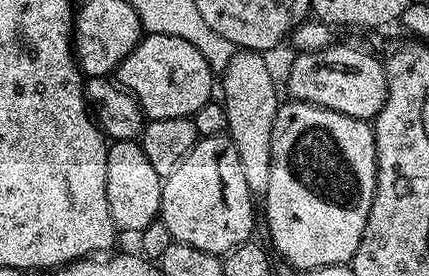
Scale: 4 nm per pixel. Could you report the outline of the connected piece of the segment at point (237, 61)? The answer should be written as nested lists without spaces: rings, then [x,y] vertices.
[[[236,51],[229,66],[221,72],[221,103],[227,115],[226,135],[233,142],[241,158],[241,170],[245,170],[245,183],[252,197],[266,197],[269,190],[269,166],[271,165],[271,143],[273,142],[273,122],[281,103],[275,80],[267,69],[267,64],[258,52]]]

